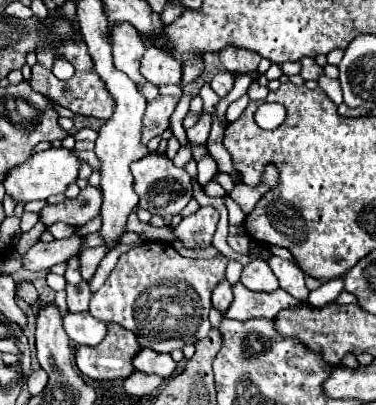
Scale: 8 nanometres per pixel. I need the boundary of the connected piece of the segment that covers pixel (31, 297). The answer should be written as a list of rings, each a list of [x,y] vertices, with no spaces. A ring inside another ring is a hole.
[[[28,281],[18,283],[18,287],[16,287],[16,295],[22,297],[28,305],[36,305],[36,303],[38,303],[38,291],[36,291],[34,285],[28,283]]]

